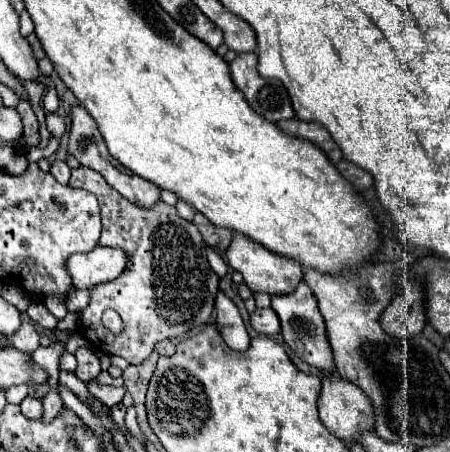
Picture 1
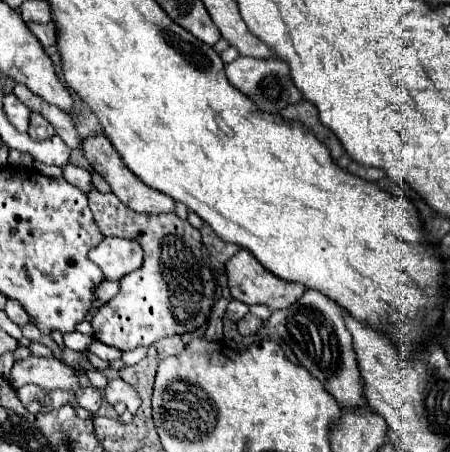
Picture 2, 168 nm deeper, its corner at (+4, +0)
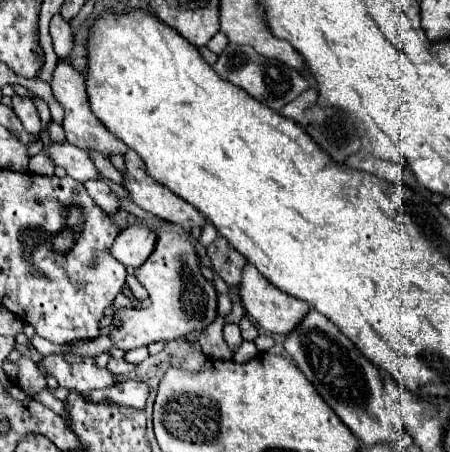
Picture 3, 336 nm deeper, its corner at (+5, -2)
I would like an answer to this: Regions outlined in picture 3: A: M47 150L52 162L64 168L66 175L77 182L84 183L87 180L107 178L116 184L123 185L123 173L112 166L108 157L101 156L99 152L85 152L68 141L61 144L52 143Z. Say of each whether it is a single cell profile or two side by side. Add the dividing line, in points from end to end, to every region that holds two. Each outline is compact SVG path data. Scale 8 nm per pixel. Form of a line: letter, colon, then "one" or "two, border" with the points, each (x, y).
A: two, border (89, 152), (88, 155), (102, 177)

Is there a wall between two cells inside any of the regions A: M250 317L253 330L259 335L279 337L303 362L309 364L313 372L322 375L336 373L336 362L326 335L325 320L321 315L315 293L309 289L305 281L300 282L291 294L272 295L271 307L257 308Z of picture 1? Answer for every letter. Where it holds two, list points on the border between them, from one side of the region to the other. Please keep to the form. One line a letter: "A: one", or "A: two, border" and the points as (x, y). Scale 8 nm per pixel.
A: two, border (271, 306), (279, 320), (279, 336)

